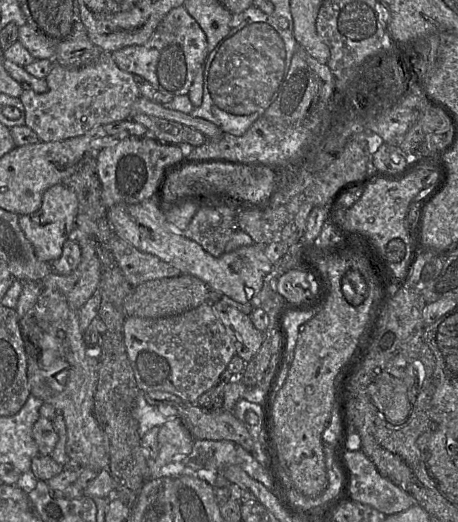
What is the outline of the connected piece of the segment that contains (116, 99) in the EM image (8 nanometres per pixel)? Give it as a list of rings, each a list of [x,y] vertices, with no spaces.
[[[102,51],[97,62],[79,69],[67,69],[52,62],[51,71],[45,80],[48,85],[46,92],[24,89],[19,97],[25,110],[25,125],[37,134],[41,142],[81,136],[94,127],[130,119],[132,105],[141,96],[133,74],[121,70],[109,52]]]

